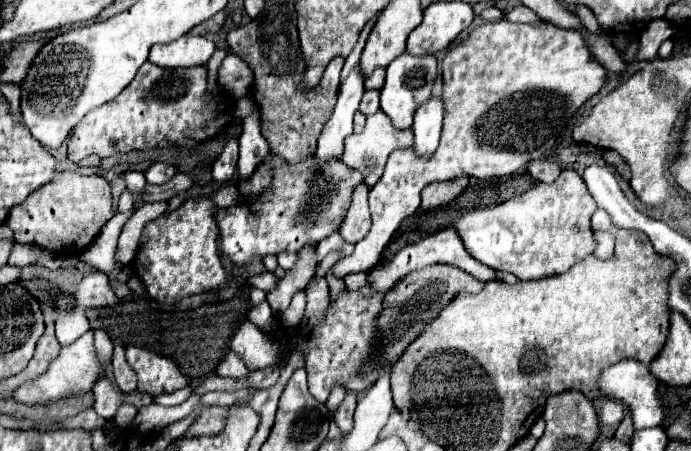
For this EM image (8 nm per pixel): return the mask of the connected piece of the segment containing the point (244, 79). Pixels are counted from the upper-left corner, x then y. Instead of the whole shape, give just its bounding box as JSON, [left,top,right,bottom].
[218,54,252,98]

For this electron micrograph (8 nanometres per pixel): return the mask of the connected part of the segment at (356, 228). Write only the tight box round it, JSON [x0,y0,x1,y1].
[340,184,370,244]

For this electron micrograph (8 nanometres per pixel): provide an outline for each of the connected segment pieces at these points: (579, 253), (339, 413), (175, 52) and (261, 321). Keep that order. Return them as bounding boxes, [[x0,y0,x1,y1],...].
[[454,168,596,280],[334,392,356,434],[150,34,216,68],[248,300,274,329]]

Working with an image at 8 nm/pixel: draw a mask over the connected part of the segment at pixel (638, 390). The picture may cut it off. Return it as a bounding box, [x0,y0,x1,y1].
[598,358,664,430]

